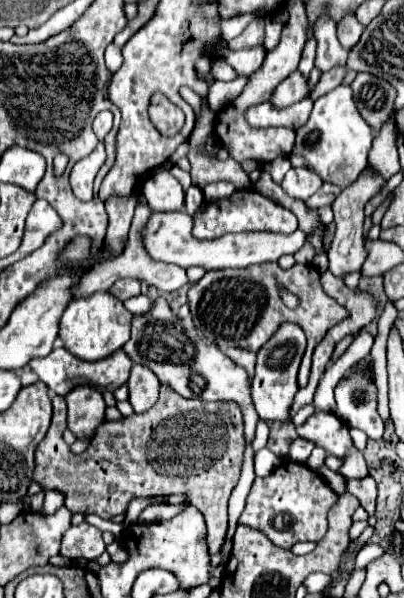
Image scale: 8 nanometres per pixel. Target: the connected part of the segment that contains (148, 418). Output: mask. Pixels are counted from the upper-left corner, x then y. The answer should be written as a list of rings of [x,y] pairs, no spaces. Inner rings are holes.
[[[161,386],[161,394],[159,394],[159,400],[153,408],[149,408],[145,414],[131,414],[127,418],[121,418],[117,422],[103,422],[95,434],[95,438],[91,440],[89,448],[81,454],[71,454],[69,446],[63,442],[63,416],[61,416],[61,396],[53,396],[51,398],[53,402],[53,422],[51,422],[51,428],[47,432],[47,444],[45,444],[45,438],[43,442],[37,446],[35,450],[35,474],[33,474],[33,480],[41,482],[47,490],[53,488],[53,490],[59,490],[65,494],[65,506],[69,506],[69,510],[75,514],[75,512],[83,512],[83,514],[97,514],[105,520],[111,520],[115,514],[121,514],[123,508],[127,508],[127,504],[137,498],[137,496],[171,496],[171,494],[185,494],[187,496],[187,502],[193,504],[203,516],[205,516],[205,522],[207,522],[207,546],[209,546],[209,554],[217,554],[225,542],[225,534],[227,534],[227,500],[231,496],[231,490],[235,488],[239,476],[241,476],[241,466],[243,466],[243,454],[245,454],[245,434],[243,434],[243,414],[241,414],[241,408],[235,406],[235,402],[205,402],[205,400],[187,400],[187,398],[181,398],[179,394],[175,394],[169,386]]]

